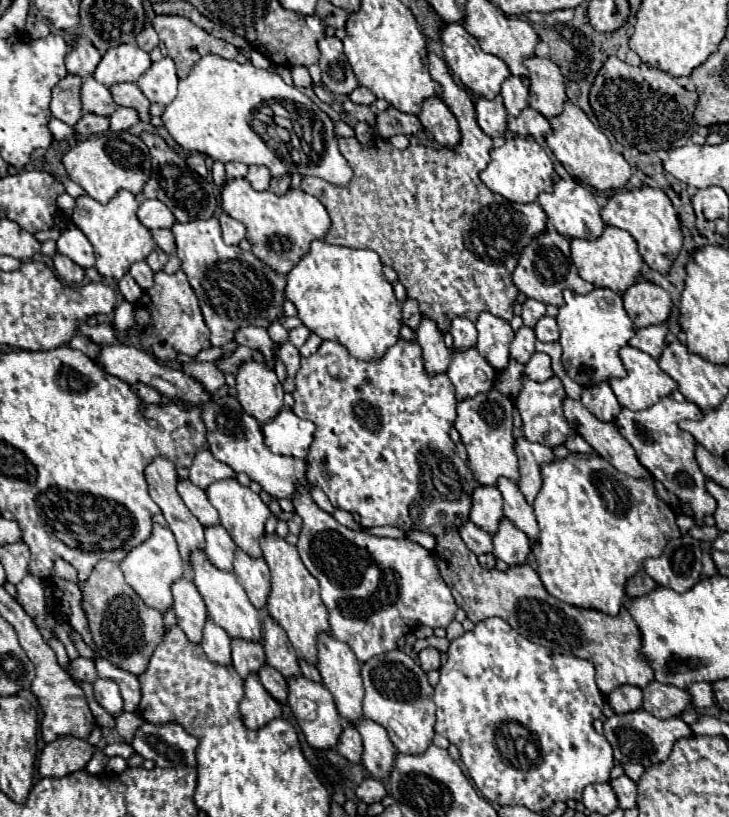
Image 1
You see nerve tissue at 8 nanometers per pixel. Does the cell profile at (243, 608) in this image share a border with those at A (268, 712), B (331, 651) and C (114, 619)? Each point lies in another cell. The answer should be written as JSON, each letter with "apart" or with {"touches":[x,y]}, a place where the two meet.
{"A":"apart","B":"apart","C":"apart"}

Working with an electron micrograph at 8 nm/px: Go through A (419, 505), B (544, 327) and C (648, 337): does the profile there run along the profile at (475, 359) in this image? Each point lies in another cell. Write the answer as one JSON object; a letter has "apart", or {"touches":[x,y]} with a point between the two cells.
{"A":{"touches":[452,386]},"B":"apart","C":"apart"}

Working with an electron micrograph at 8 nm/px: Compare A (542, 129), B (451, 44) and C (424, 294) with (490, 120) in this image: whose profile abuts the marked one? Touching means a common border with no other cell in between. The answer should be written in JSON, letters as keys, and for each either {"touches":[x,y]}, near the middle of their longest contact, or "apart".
{"A":{"touches":[507,125]},"B":{"touches":[486,97]},"C":{"touches":[478,123]}}

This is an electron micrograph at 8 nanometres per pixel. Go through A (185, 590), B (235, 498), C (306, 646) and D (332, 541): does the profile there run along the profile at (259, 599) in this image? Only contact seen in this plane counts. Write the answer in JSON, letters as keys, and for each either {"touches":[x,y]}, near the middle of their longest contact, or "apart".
{"A":"apart","B":{"touches":[247,554]},"C":{"touches":[270,580]},"D":"apart"}

